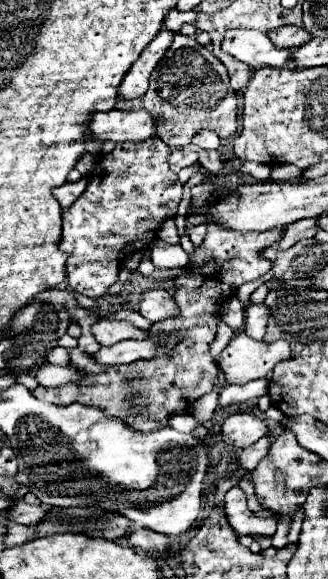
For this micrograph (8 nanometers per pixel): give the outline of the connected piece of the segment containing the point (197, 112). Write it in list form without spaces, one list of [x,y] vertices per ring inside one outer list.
[[[175,34],[173,44],[159,60],[151,74],[149,90],[141,98],[117,102],[115,108],[147,108],[153,116],[161,116],[165,124],[159,128],[159,136],[171,148],[187,146],[191,138],[203,128],[217,132],[219,138],[229,138],[237,132],[237,94],[229,86],[227,68],[195,38],[183,34]]]

